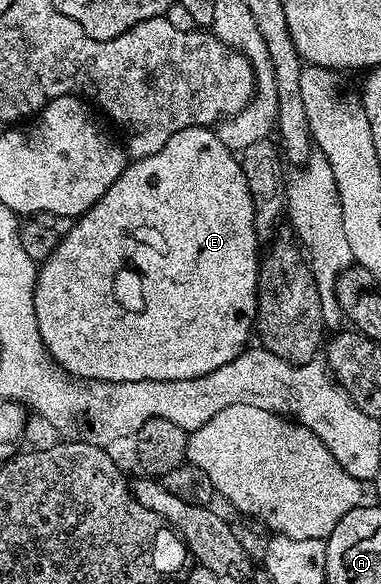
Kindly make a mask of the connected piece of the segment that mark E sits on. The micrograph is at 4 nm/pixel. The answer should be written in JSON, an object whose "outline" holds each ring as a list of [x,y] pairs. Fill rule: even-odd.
{"outline":[[[210,127],[186,128],[185,130],[177,130],[177,134],[173,134],[173,138],[169,138],[169,142],[165,142],[165,146],[161,146],[161,150],[157,150],[157,154],[149,154],[140,160],[132,159],[127,167],[123,169],[123,173],[117,178],[117,182],[113,182],[113,186],[109,186],[109,190],[105,190],[105,194],[95,203],[88,212],[83,213],[68,227],[64,232],[61,242],[57,246],[57,250],[53,250],[53,254],[48,260],[42,261],[41,267],[38,269],[35,277],[35,297],[33,298],[33,306],[37,314],[37,330],[41,330],[41,338],[47,347],[47,353],[50,354],[52,361],[64,372],[72,377],[78,378],[83,382],[102,382],[105,384],[116,384],[117,382],[141,382],[142,380],[184,380],[185,378],[197,378],[209,374],[213,370],[217,370],[217,366],[225,366],[225,362],[231,362],[233,358],[237,358],[248,347],[250,338],[253,336],[255,327],[255,313],[259,310],[259,265],[261,263],[261,241],[255,235],[255,211],[253,210],[253,198],[249,194],[249,182],[245,182],[245,174],[243,173],[242,163],[237,159],[236,153],[232,152],[221,142],[218,131],[212,130]]]}

